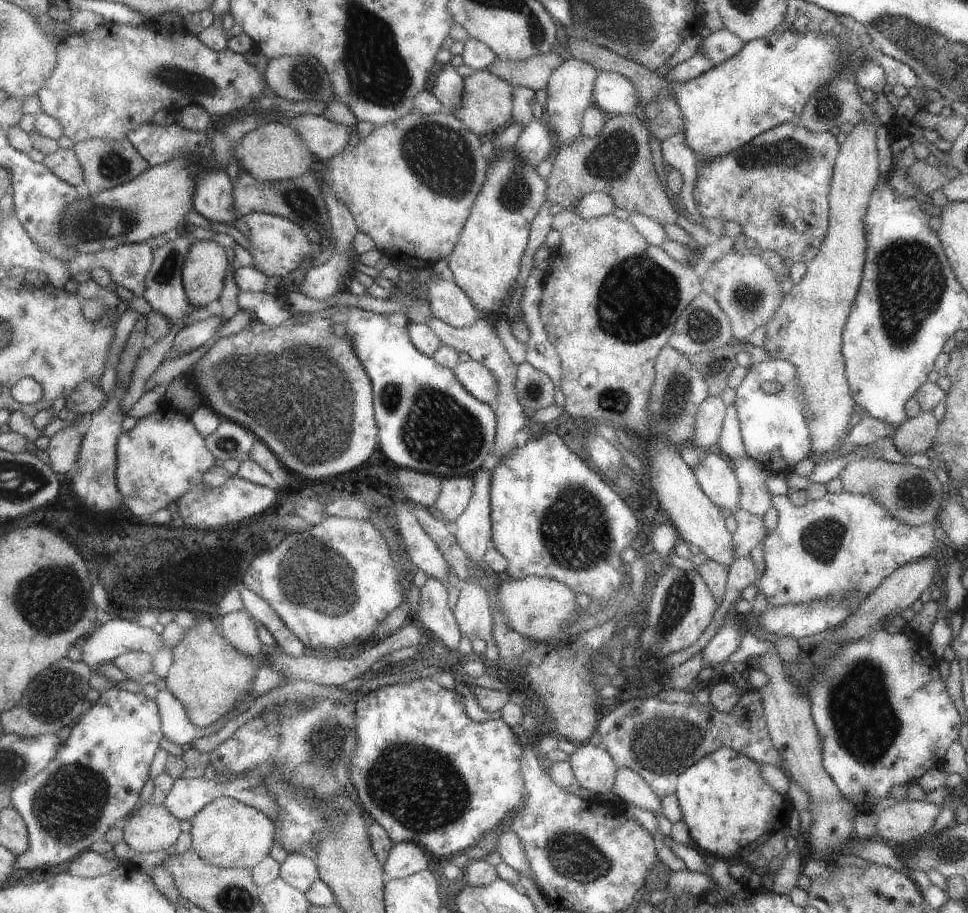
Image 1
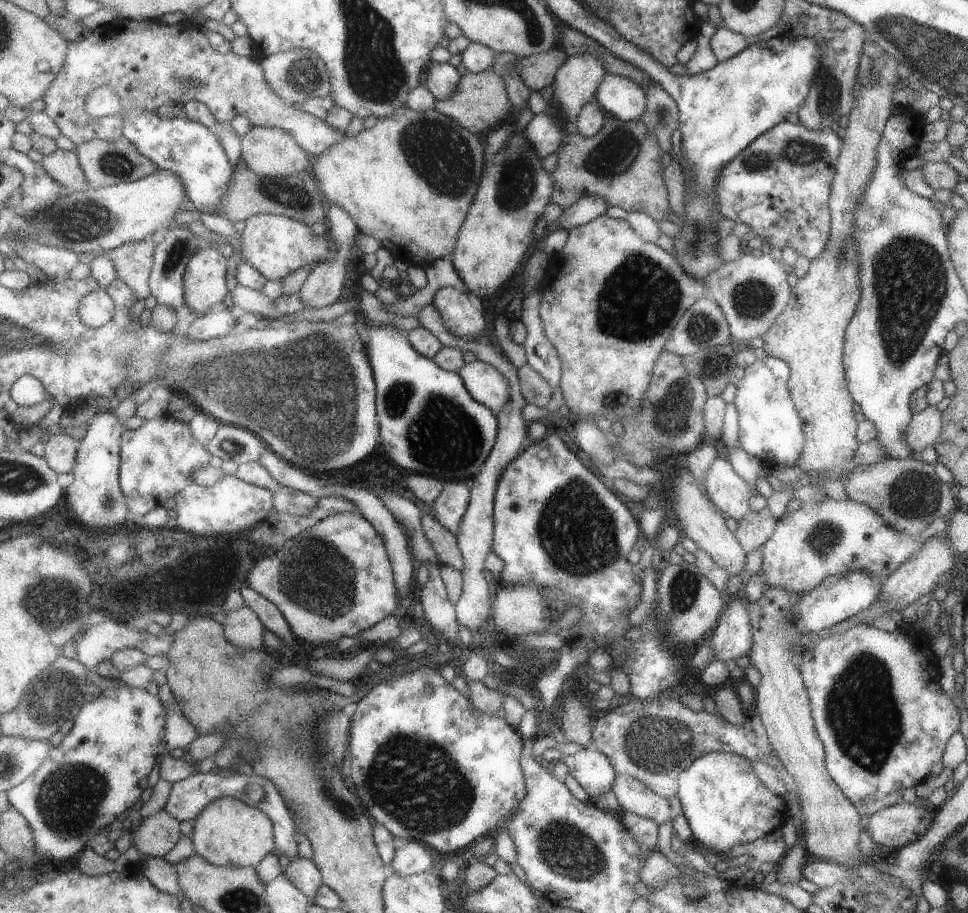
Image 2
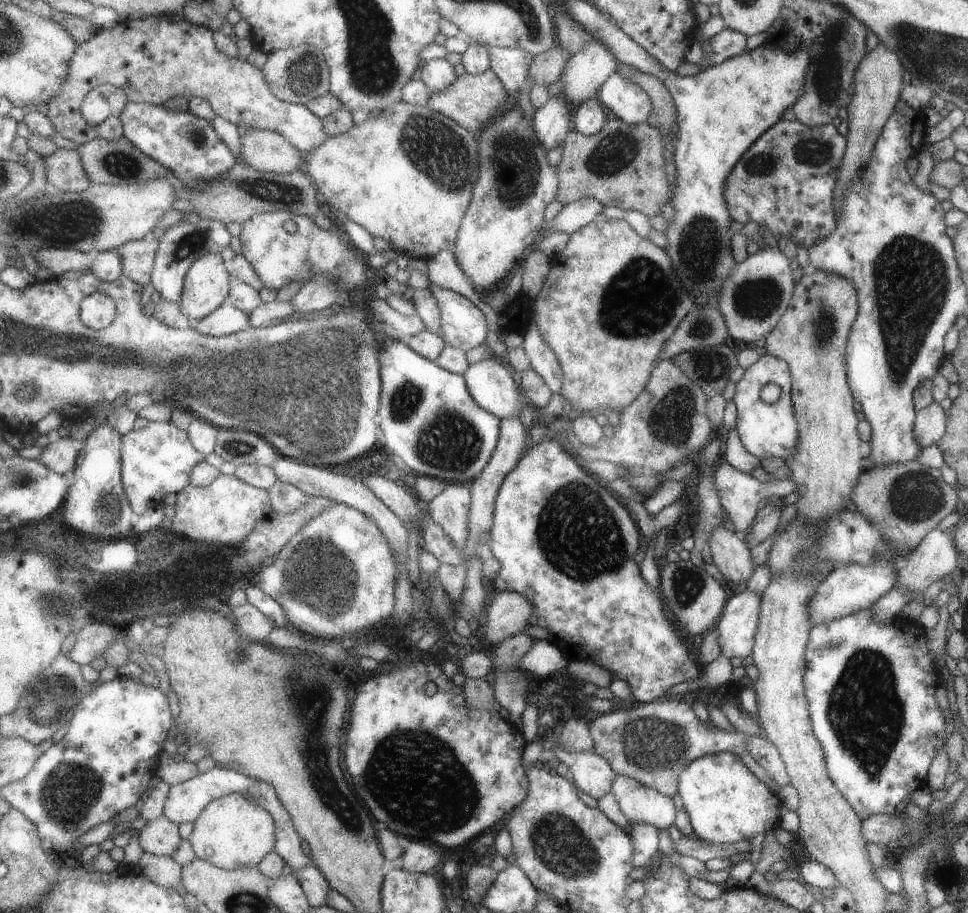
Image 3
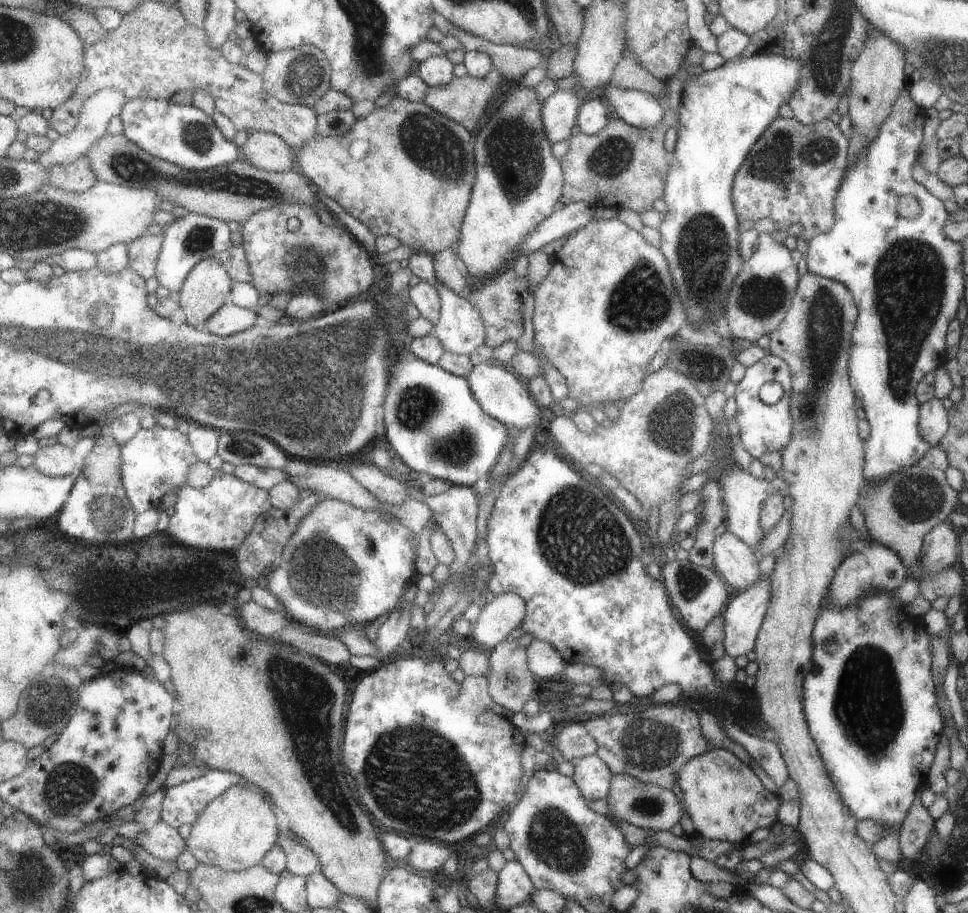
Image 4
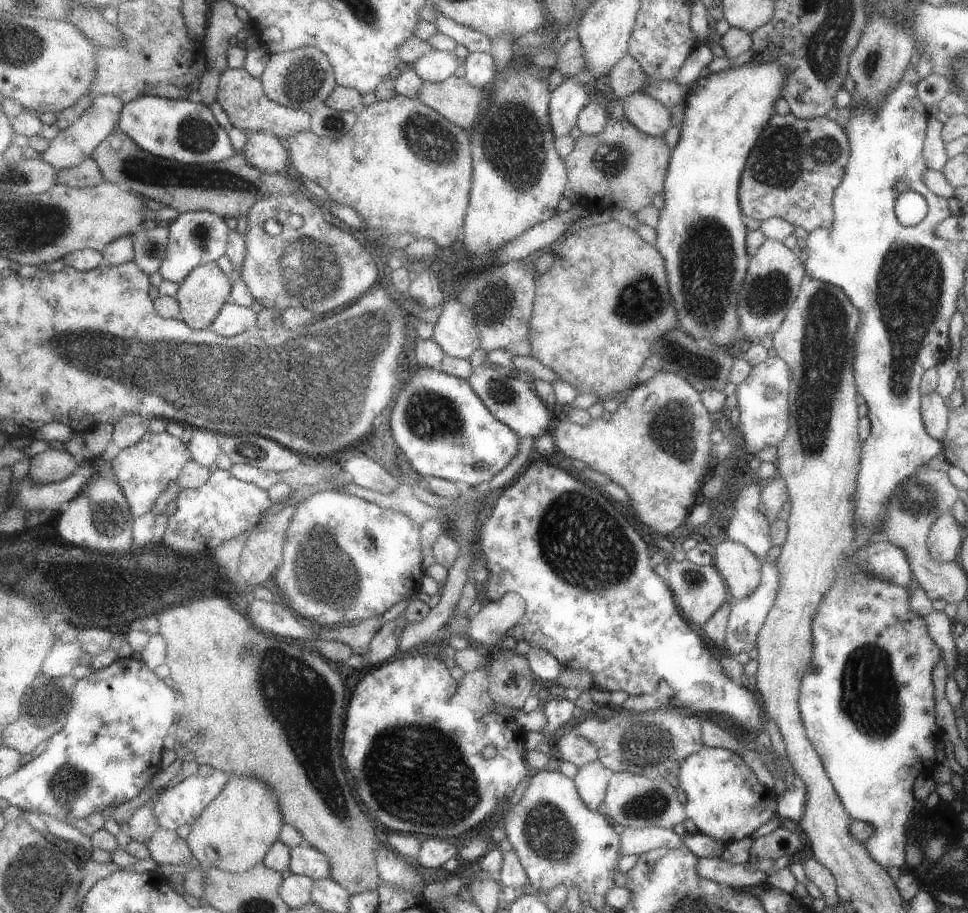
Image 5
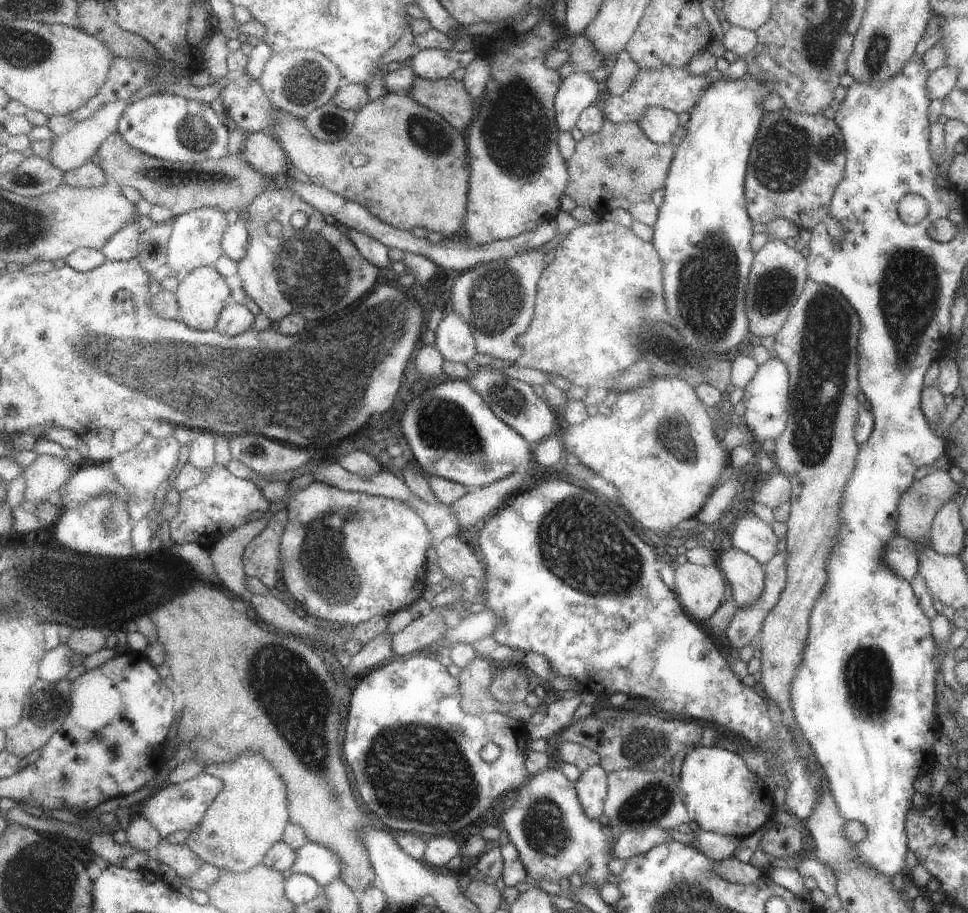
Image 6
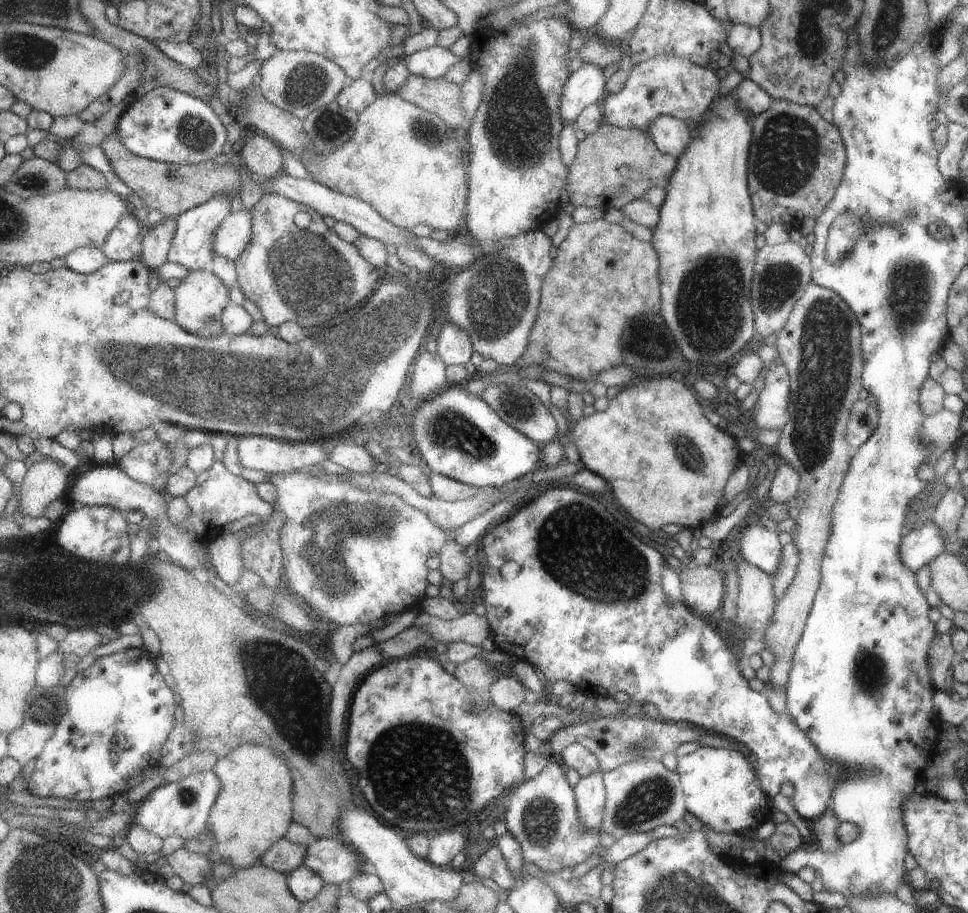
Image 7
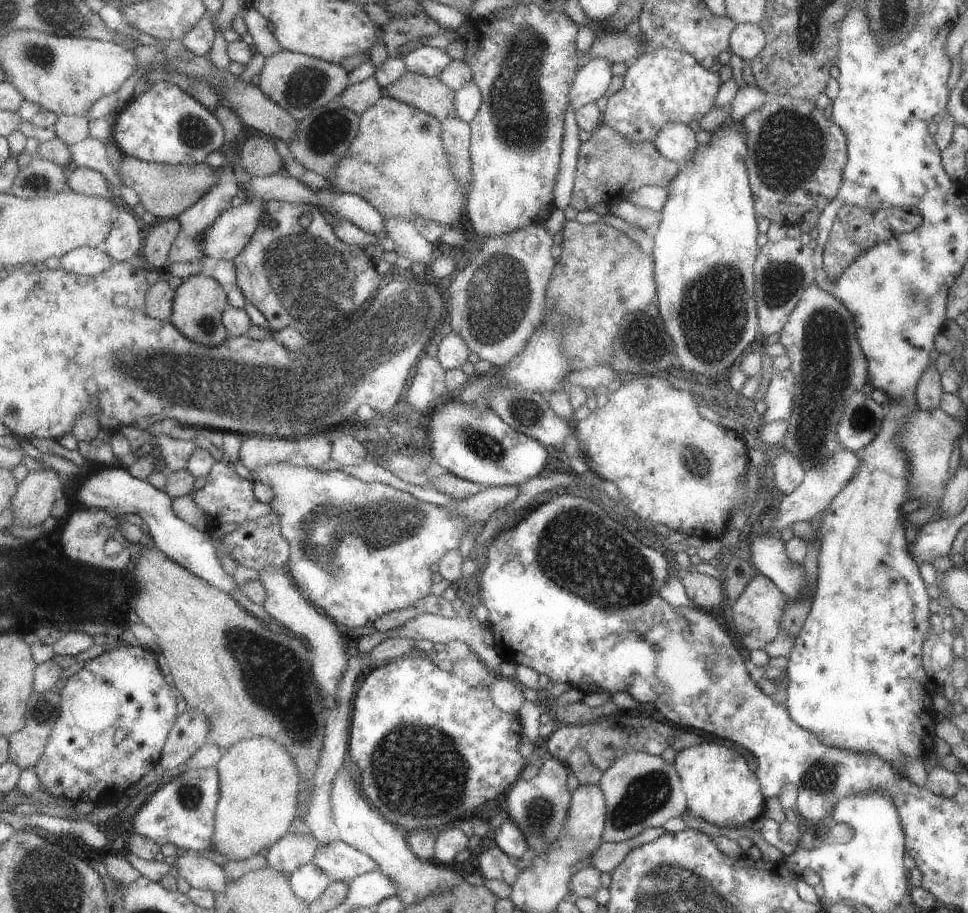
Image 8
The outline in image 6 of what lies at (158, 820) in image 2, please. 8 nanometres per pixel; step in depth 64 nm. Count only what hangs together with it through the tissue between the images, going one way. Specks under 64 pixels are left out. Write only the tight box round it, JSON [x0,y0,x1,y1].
[152,837,205,879]

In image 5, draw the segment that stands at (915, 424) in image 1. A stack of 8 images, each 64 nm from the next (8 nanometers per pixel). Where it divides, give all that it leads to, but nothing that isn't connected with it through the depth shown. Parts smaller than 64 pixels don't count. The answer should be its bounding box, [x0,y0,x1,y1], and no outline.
[920,392,948,441]

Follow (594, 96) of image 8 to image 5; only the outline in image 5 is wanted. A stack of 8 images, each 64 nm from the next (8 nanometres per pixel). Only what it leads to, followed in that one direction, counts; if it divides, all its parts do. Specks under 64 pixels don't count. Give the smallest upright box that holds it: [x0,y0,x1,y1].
[549,75,595,139]

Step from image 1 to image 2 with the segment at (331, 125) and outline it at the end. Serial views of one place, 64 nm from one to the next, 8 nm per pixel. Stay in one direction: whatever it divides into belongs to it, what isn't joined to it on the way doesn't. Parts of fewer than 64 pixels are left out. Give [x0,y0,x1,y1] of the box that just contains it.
[43,18,344,156]

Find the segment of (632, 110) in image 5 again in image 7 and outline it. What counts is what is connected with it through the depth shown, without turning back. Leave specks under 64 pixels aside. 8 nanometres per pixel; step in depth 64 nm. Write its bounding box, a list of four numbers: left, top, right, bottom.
[647,116,691,158]

